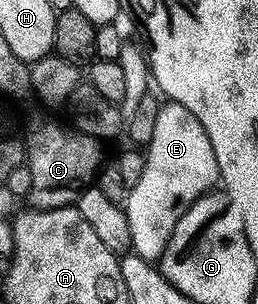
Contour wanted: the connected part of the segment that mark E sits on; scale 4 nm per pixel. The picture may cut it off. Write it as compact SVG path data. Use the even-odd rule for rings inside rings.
M169 101L158 108L155 135L151 135L151 143L144 154L143 175L139 183L128 190L123 208L131 227L132 252L145 261L157 263L175 231L175 223L179 223L185 210L202 193L210 192L218 184L219 174L207 131L203 131L199 119L177 101Z

